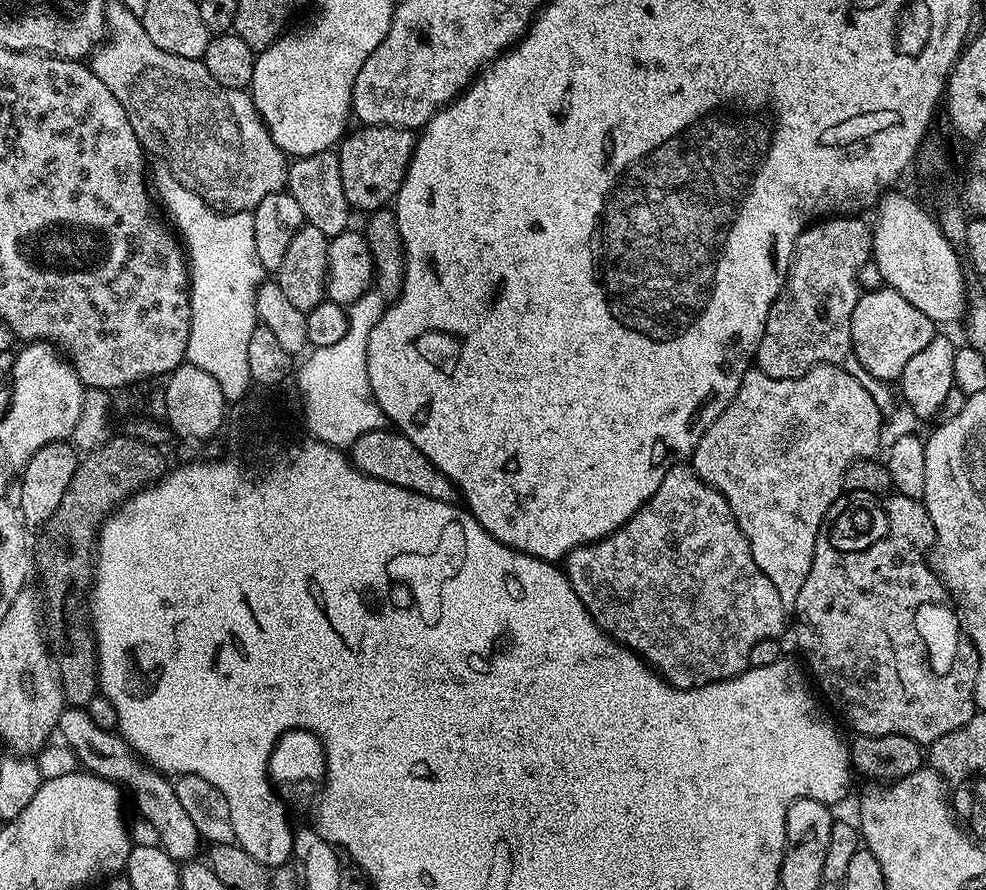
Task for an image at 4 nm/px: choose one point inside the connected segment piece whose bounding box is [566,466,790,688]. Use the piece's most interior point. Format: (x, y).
(676, 584)

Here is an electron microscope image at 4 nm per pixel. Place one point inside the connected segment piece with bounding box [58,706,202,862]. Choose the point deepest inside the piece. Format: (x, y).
(103, 752)

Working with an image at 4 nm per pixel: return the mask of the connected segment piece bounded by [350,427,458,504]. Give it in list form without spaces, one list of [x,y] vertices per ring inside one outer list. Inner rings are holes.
[[[383,427],[362,434],[350,445],[350,459],[359,472],[365,472],[367,476],[373,476],[382,482],[390,482],[406,490],[414,490],[418,494],[447,504],[457,499],[456,488],[446,478],[446,474],[438,471],[426,458],[426,454],[422,454],[422,450],[418,450],[418,446],[410,442],[410,438],[406,438],[398,431]]]

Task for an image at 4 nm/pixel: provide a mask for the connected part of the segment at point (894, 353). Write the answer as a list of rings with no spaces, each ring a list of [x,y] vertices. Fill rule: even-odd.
[[[881,286],[865,291],[854,306],[854,314],[850,318],[850,334],[852,335],[851,355],[874,378],[885,382],[899,381],[902,370],[906,370],[906,362],[928,346],[938,334],[937,325],[932,323],[918,306],[910,306],[902,294],[893,288]]]

